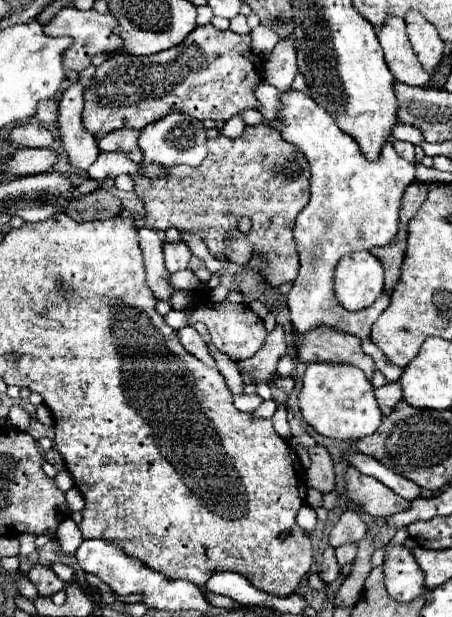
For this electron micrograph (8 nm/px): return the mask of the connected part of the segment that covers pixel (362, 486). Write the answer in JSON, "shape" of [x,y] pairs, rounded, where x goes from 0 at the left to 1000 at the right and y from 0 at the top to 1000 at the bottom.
{"shape":[[[783,757],[765,763],[765,793],[770,793],[770,809],[792,815],[810,831],[827,838],[863,838],[885,828],[898,828],[907,815],[889,809],[881,799],[863,796],[850,783],[841,783],[827,773],[801,770]]]}

